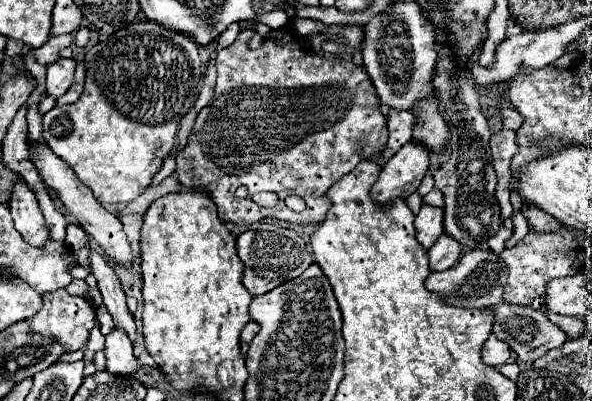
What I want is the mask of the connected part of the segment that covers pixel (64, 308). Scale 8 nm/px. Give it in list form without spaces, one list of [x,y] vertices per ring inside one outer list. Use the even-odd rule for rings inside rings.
[[[55,290],[55,292],[43,294],[43,308],[33,318],[29,318],[29,324],[31,324],[33,332],[39,332],[47,338],[57,338],[57,342],[63,344],[69,352],[87,344],[93,322],[95,322],[93,306],[85,298],[71,296],[65,290]]]

